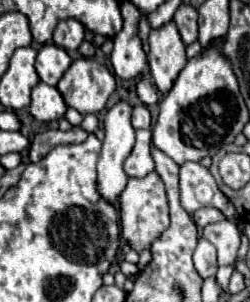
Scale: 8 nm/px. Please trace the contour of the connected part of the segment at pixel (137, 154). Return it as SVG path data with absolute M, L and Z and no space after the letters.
M137 130L135 148L133 148L131 156L125 160L125 174L127 176L143 178L155 170L153 158L149 152L149 144L151 144L151 130Z

